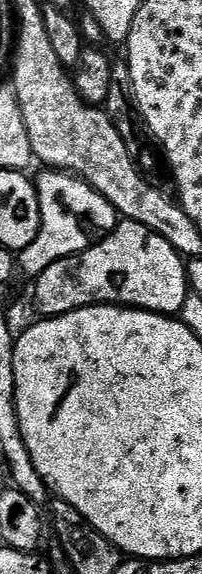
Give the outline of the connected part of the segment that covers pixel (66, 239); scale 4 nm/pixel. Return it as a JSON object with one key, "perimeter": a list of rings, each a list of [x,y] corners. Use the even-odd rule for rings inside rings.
{"perimeter":[[[64,171],[41,172],[45,173],[35,177],[41,212],[39,235],[19,253],[20,272],[26,273],[29,279],[36,279],[43,271],[47,271],[47,267],[51,267],[51,263],[80,253],[83,241],[85,245],[95,244],[98,235],[110,233],[119,220],[116,207],[80,177]],[[81,233],[86,233],[82,241]]]}

